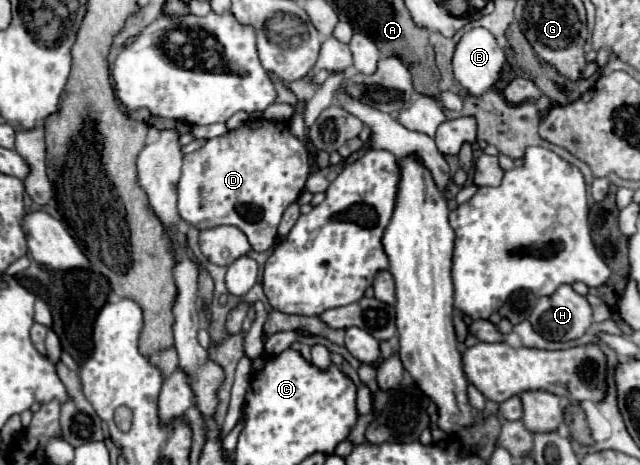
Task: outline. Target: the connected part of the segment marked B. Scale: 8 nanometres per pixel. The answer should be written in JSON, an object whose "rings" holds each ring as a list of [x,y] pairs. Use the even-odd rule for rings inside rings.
{"rings":[[[486,28],[468,30],[456,44],[452,58],[456,80],[472,92],[472,96],[482,96],[494,86],[504,62],[504,50]]]}

